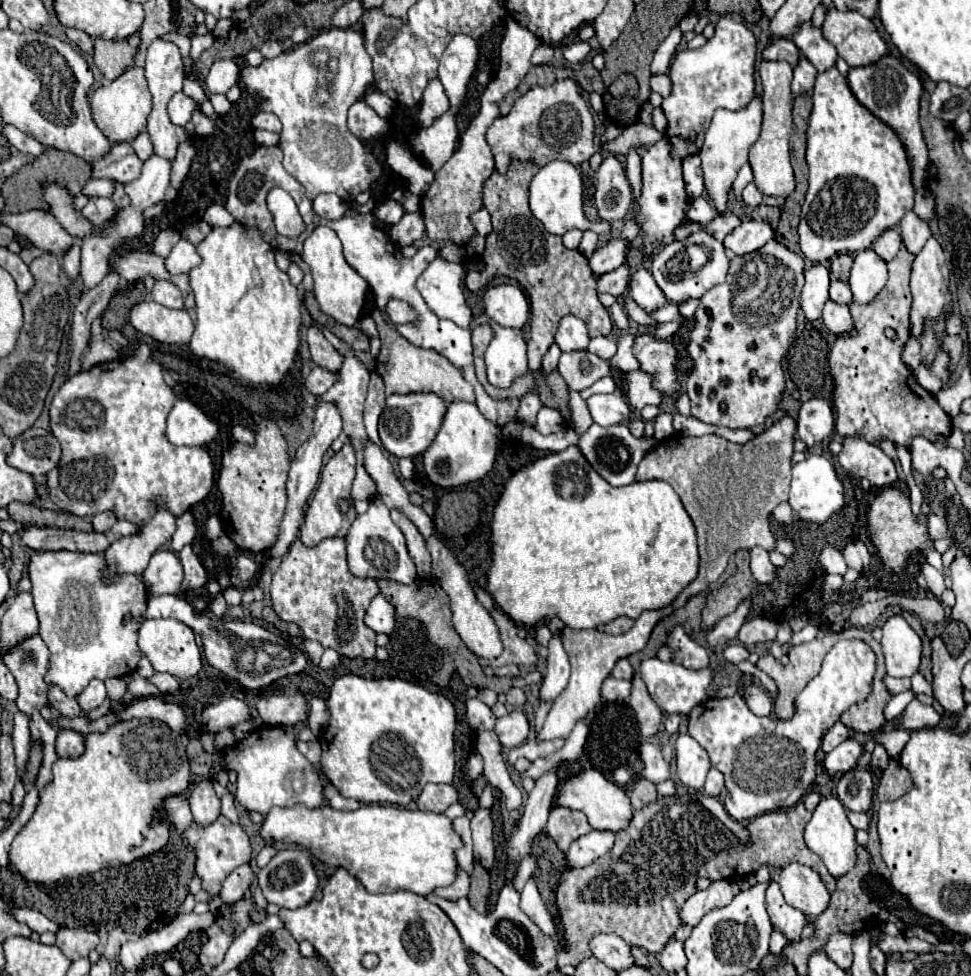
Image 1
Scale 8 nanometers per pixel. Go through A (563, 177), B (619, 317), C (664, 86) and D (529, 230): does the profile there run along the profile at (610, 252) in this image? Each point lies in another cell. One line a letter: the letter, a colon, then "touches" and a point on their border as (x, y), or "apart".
A: apart
B: apart
C: apart
D: touches (591, 268)

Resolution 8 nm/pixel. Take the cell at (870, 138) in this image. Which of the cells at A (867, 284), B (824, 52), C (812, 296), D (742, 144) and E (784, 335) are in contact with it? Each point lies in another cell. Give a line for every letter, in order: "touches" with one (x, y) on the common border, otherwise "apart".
A: touches (861, 250)
B: touches (826, 70)
C: touches (818, 263)
D: apart
E: touches (802, 255)

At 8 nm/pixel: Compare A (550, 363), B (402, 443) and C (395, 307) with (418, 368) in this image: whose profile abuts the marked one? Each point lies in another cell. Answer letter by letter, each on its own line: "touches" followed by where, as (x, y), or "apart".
A: apart
B: touches (419, 392)
C: touches (388, 320)

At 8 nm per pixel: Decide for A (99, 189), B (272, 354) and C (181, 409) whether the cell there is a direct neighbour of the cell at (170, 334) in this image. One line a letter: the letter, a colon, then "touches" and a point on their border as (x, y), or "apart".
A: apart
B: touches (193, 331)
C: apart

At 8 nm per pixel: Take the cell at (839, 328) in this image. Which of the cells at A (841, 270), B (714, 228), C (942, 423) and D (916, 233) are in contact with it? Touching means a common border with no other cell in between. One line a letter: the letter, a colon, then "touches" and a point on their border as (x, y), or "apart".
A: apart
B: apart
C: touches (852, 323)
D: apart

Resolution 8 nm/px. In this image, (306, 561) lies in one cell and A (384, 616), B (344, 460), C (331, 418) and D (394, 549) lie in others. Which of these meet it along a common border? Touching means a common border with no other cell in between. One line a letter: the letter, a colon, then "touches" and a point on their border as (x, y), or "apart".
A: touches (364, 615)
B: touches (319, 542)
C: touches (289, 546)
D: touches (350, 569)

